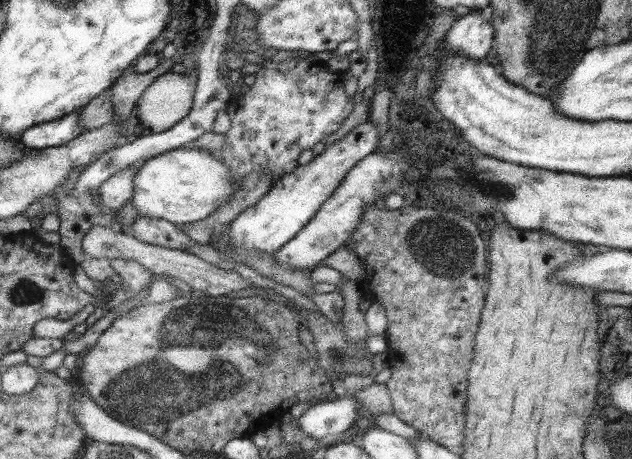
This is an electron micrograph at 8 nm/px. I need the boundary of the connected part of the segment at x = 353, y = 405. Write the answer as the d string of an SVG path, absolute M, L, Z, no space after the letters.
M353 396L314 401L297 419L298 429L314 440L345 431L358 417L362 405Z

